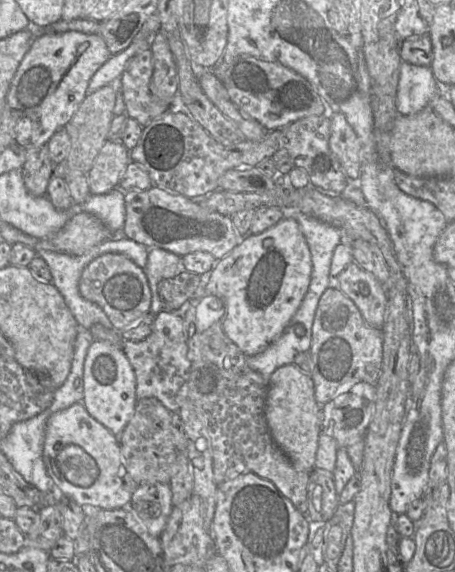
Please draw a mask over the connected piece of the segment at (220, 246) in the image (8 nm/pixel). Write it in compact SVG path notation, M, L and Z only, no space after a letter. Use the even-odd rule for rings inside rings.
M152 185L143 191L125 192L126 219L122 236L151 248L160 248L180 257L189 253L203 251L210 253L216 260L229 254L239 243L241 237L236 232L231 217L203 208L198 200L187 198L178 193L170 193Z

